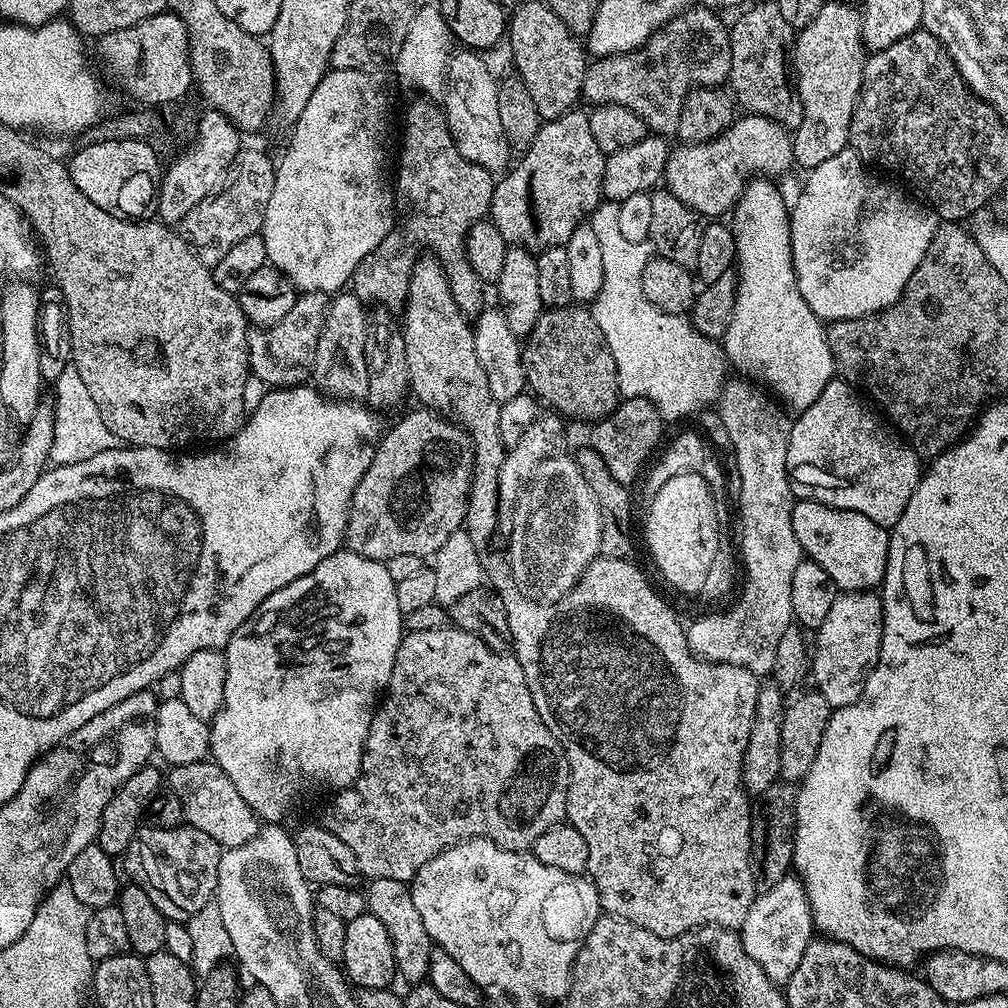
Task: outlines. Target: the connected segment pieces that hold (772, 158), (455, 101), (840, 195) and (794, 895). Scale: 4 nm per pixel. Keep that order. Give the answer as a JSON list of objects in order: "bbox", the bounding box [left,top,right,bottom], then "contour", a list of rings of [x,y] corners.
[{"bbox":[662,114,794,218],"contour":[[[751,114],[737,115],[728,129],[714,140],[705,144],[681,143],[679,147],[669,151],[662,184],[678,202],[690,206],[701,218],[727,217],[744,194],[744,175],[777,178],[794,164],[789,129],[770,118]]]},{"bbox":[442,50,510,174],"contour":[[[472,50],[459,51],[453,51],[448,57],[442,111],[448,117],[448,129],[452,132],[462,158],[496,174],[509,167],[508,154],[510,155],[501,115],[498,114],[498,80],[496,82],[491,70],[484,65],[484,60],[480,57],[483,55]]]},{"bbox":[790,146,938,321],"contour":[[[851,146],[846,147],[838,154],[834,154],[834,158],[826,158],[826,162],[822,162],[822,166],[811,168],[805,175],[808,177],[804,180],[804,189],[797,194],[796,201],[791,201],[790,238],[792,239],[792,261],[796,271],[796,281],[798,282],[800,298],[806,302],[806,306],[810,310],[814,310],[817,321],[857,320],[863,316],[872,316],[874,313],[890,307],[895,300],[900,298],[906,282],[910,282],[910,274],[914,274],[914,270],[918,270],[918,262],[922,262],[922,258],[936,233],[938,217],[935,212],[925,207],[919,199],[909,195],[903,187],[900,187],[901,189],[895,188],[894,185],[887,184],[886,181],[879,180],[878,177],[871,176],[871,174],[876,175],[870,171],[869,165],[864,163],[864,160]]]},{"bbox":[738,874,814,985],"contour":[[[789,874],[782,882],[765,887],[753,900],[738,931],[746,954],[766,970],[769,978],[787,985],[794,970],[798,970],[798,962],[802,962],[802,954],[806,954],[806,946],[814,939],[812,907],[803,880]]]}]

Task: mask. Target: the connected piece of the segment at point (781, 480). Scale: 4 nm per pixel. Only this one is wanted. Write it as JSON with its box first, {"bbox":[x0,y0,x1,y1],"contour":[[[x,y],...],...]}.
{"bbox":[687,378,802,678],"contour":[[[744,378],[729,379],[720,390],[718,411],[732,443],[731,451],[736,452],[736,472],[740,475],[740,552],[744,555],[744,568],[748,571],[748,581],[740,601],[729,612],[716,612],[713,616],[700,616],[692,625],[687,625],[688,648],[694,656],[718,664],[733,664],[750,670],[757,678],[771,673],[774,658],[778,654],[778,642],[782,633],[793,627],[790,606],[790,582],[794,570],[798,570],[802,559],[800,543],[792,525],[792,505],[794,485],[788,479],[788,443],[792,433],[789,413],[775,399],[767,400],[765,389]]]}

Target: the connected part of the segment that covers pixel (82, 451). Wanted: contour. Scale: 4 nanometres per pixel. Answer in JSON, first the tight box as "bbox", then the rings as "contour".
{"bbox":[51,364,117,465],"contour":[[[68,364],[66,370],[58,374],[54,388],[56,400],[54,399],[54,446],[51,458],[53,465],[82,462],[117,443],[116,436],[106,430],[106,422],[102,422],[102,414],[98,406],[94,406],[94,398],[90,398],[90,390],[86,390],[86,382],[82,382],[82,374],[78,374],[75,364]]]}

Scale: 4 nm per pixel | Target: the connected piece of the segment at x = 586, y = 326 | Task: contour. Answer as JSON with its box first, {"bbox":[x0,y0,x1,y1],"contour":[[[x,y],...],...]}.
{"bbox":[522,307,616,422],"contour":[[[587,307],[549,308],[541,312],[523,341],[522,351],[527,387],[552,407],[549,409],[587,422],[599,422],[616,409],[614,354],[610,354],[610,346],[606,346],[606,338]]]}

